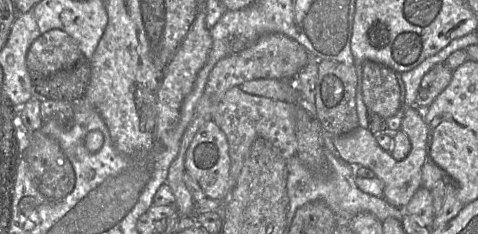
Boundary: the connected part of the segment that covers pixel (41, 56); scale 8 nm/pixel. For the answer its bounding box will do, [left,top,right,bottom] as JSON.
[27,29,81,81]

